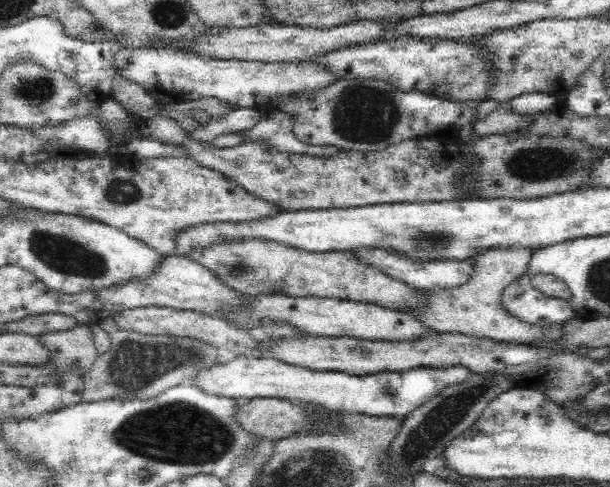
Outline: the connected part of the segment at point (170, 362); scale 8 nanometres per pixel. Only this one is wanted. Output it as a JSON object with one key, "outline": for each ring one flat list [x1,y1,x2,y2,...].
{"outline":[[110,317,101,320,98,325,111,336,111,346,105,354,98,356,91,372,85,374,82,401,86,403,107,400,107,398,147,400,159,396,168,388,186,381,191,382,199,376,201,370,209,370,223,363,219,358,219,349,199,339,171,335,144,335,121,330]]}

